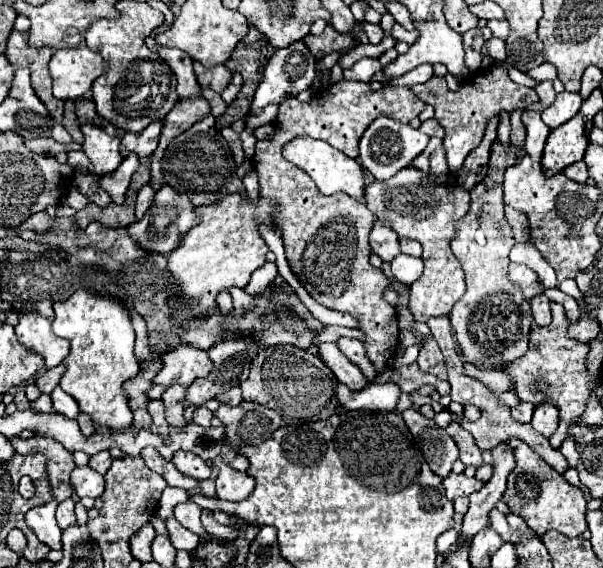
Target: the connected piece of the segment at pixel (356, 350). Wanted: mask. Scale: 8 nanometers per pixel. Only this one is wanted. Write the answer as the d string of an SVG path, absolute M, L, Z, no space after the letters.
M339 337L337 339L337 347L341 349L341 353L351 361L355 363L363 375L369 379L369 381L375 381L375 367L371 365L371 361L365 357L365 347L361 341L357 339L349 339L349 337Z

